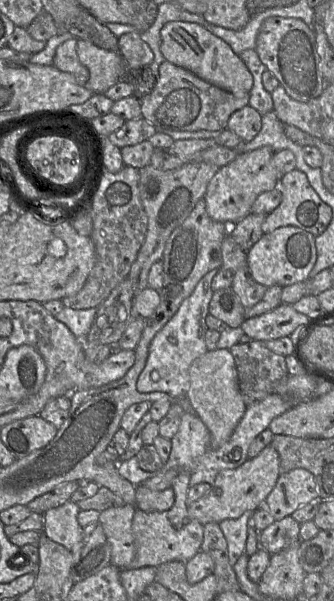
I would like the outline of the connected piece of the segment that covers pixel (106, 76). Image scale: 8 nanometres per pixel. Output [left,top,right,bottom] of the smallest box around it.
[77,40,121,94]

